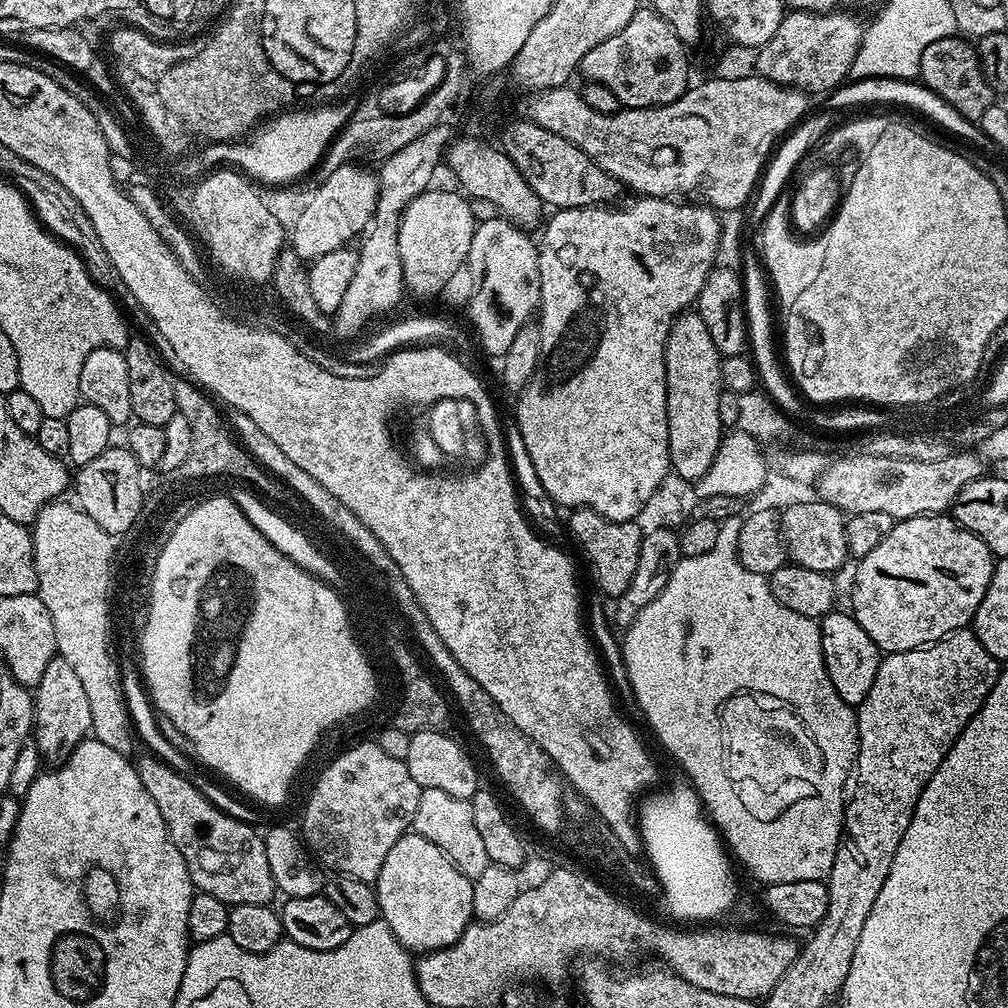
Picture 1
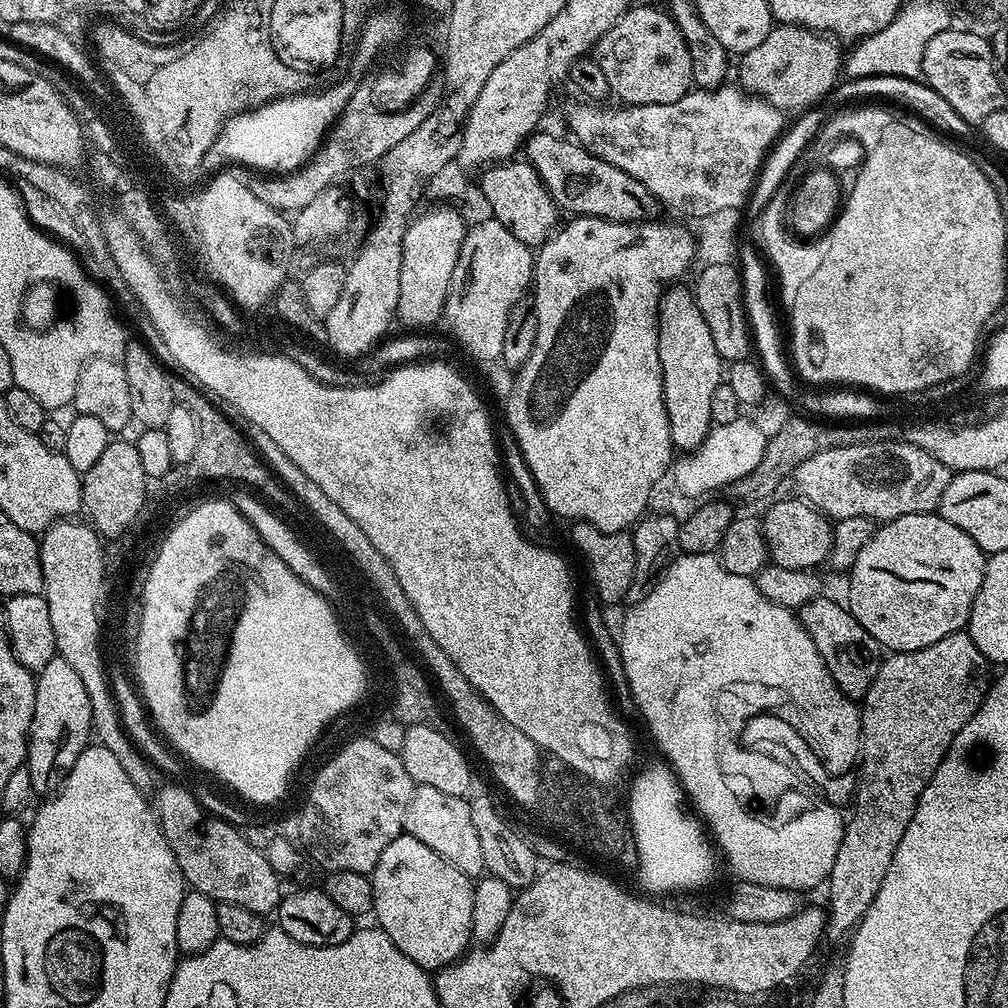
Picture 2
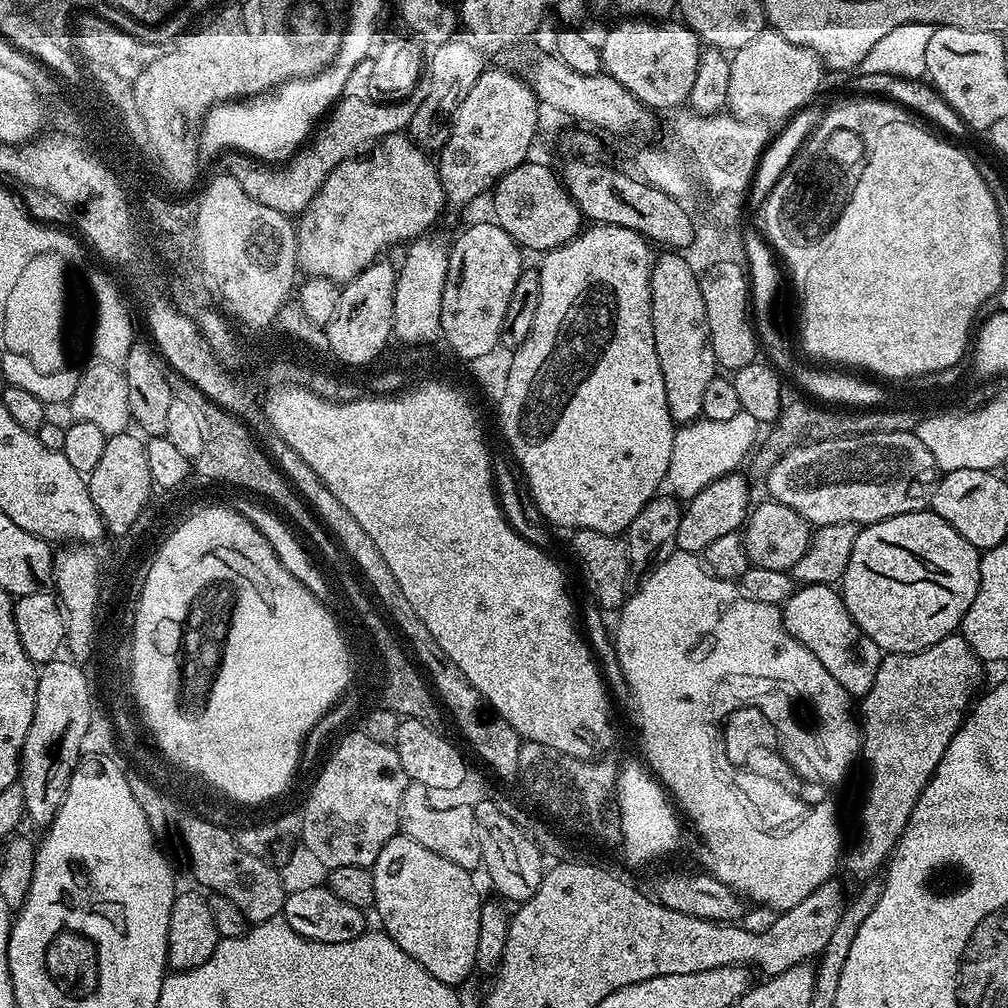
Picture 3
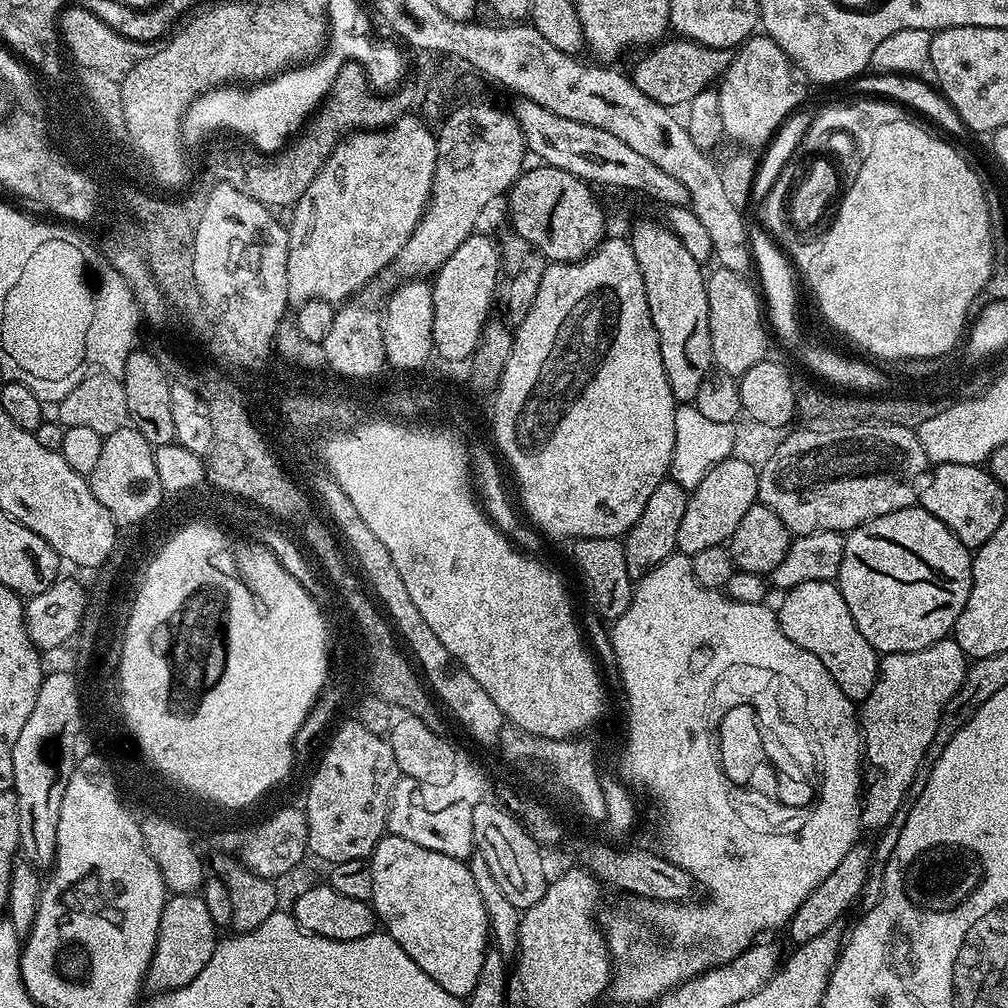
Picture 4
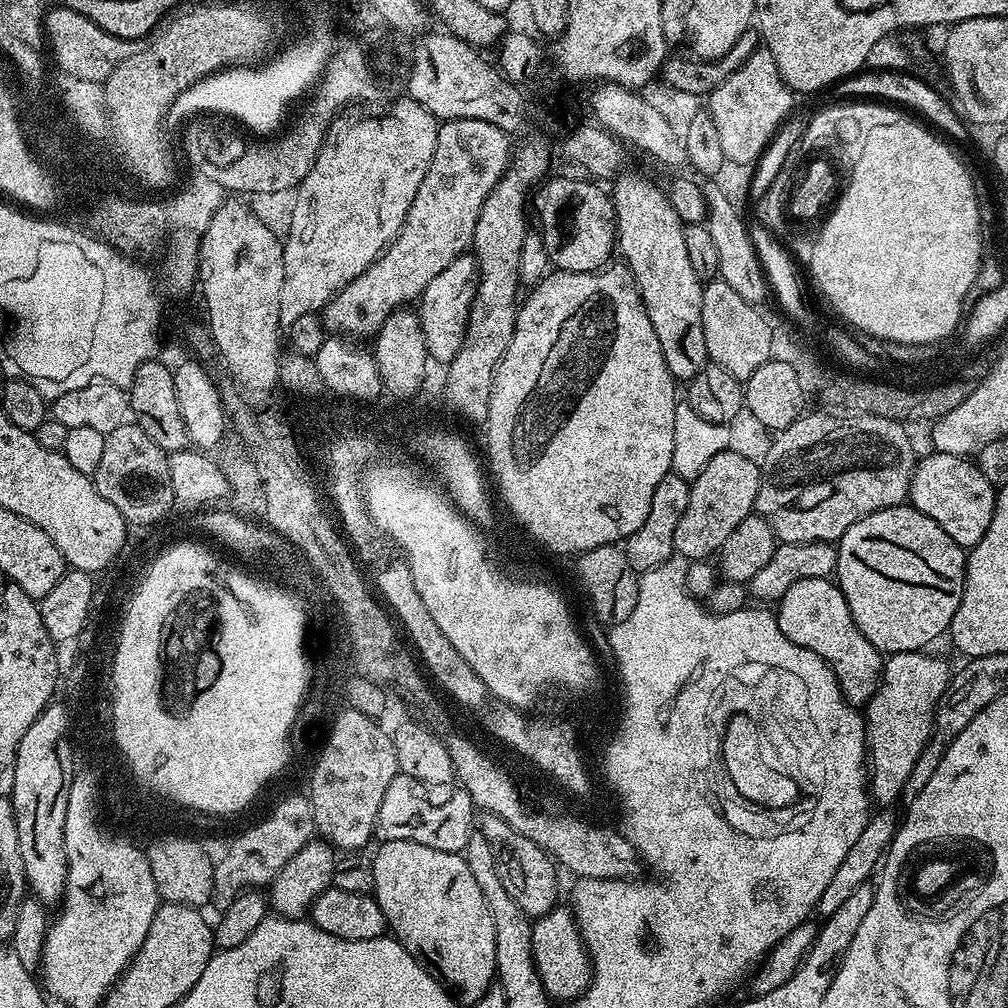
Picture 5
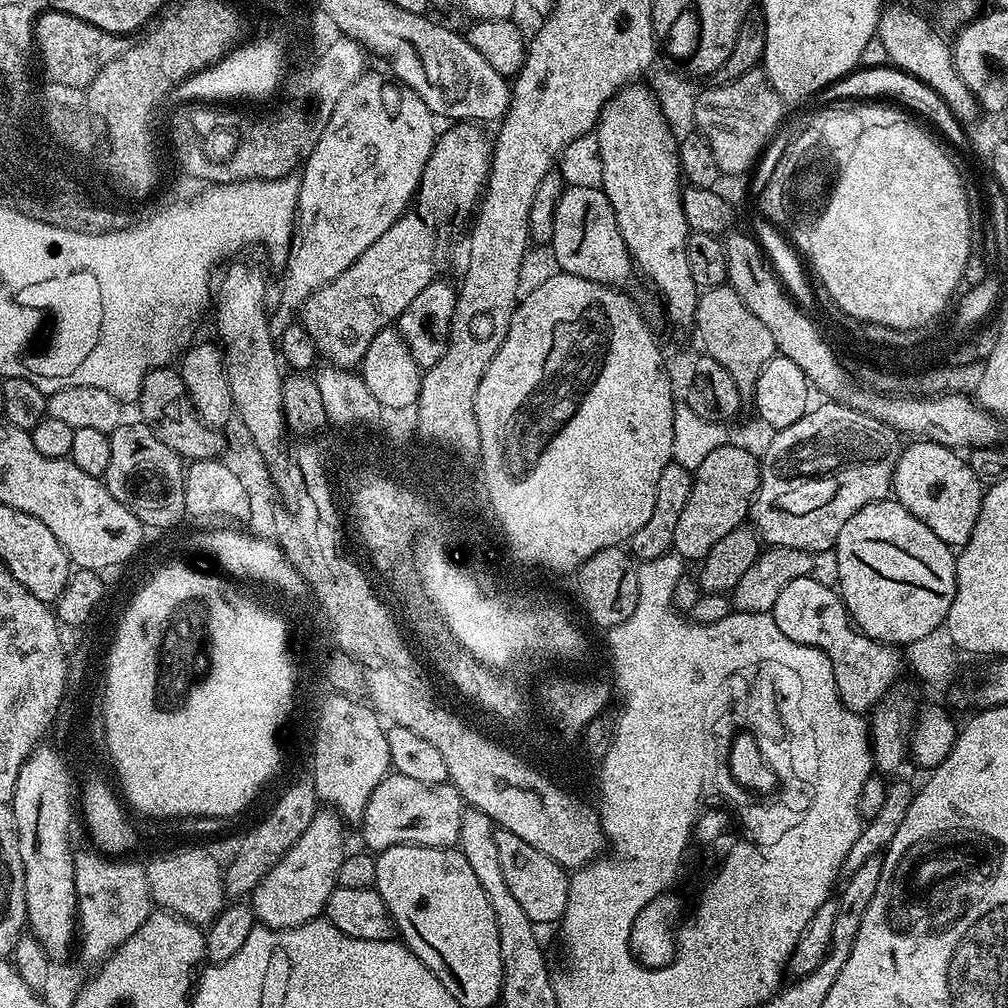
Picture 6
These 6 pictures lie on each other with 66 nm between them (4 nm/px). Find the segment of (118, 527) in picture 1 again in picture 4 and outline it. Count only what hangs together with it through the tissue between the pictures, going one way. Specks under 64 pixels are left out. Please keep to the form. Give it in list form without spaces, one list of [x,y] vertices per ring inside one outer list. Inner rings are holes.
[[[125,426],[104,437],[98,462],[86,479],[94,498],[98,498],[100,505],[110,510],[112,521],[117,526],[139,524],[149,509],[161,506],[165,496],[158,478],[154,445],[135,426]]]

